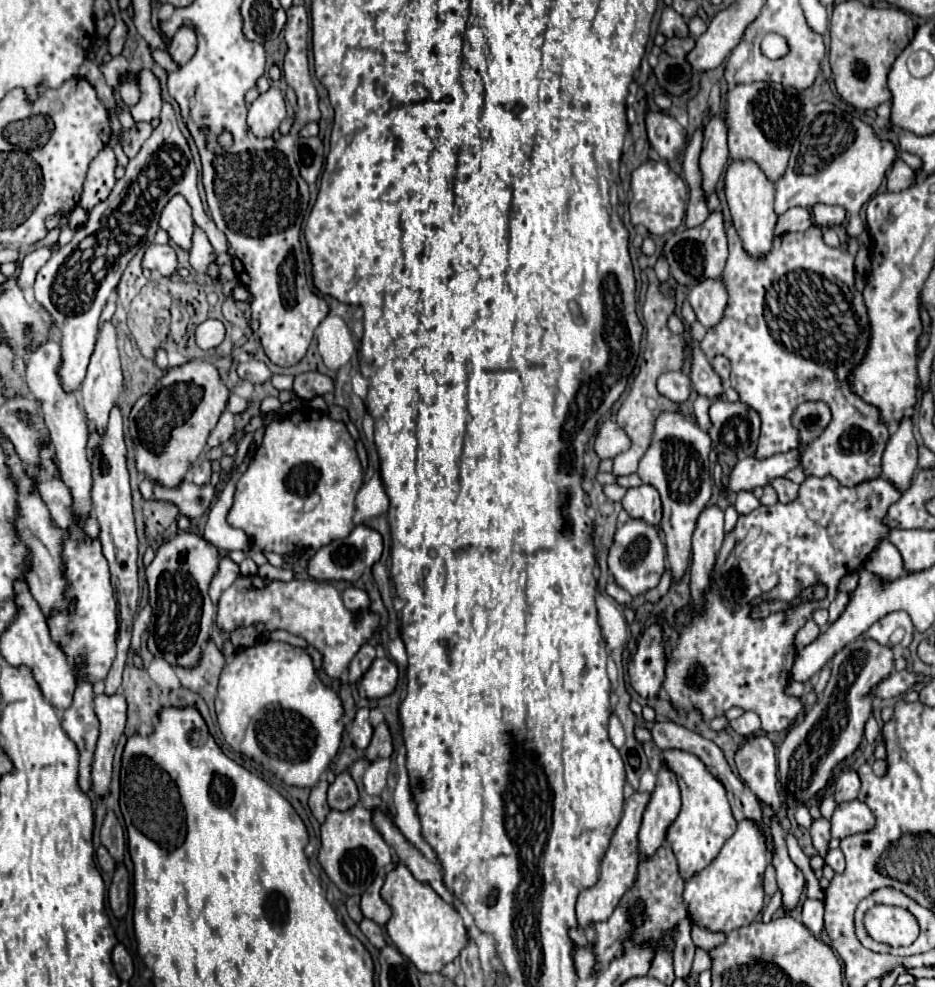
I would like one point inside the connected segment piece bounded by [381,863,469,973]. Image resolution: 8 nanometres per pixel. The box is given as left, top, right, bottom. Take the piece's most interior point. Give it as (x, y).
(429, 931)

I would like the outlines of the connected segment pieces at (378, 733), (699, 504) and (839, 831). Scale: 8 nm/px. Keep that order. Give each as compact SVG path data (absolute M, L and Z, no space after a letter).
M379 723L375 727L373 739L371 739L365 755L367 755L369 761L375 761L375 759L381 759L381 757L391 757L391 753L393 753L393 737L391 737L391 731L389 731L387 723Z
M665 411L655 419L655 429L651 445L639 461L637 475L643 483L655 487L663 503L661 531L667 545L667 561L673 573L673 579L681 579L691 555L691 535L695 531L697 517L711 499L711 471L709 471L709 453L711 439L699 429L699 425L685 411Z
M851 801L837 807L831 821L831 835L843 839L847 835L871 831L871 827L875 827L875 817L871 815L871 809L861 801Z

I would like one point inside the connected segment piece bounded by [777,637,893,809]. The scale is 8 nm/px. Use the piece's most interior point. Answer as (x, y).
(807, 758)

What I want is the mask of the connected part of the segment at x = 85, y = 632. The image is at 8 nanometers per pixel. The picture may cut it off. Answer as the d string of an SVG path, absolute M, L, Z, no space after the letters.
M65 535L63 543L63 559L65 559L65 573L69 577L69 591L67 595L77 599L75 609L65 615L53 611L47 619L51 629L53 641L61 645L69 663L77 663L81 655L87 657L85 667L81 673L87 675L91 683L103 679L115 659L115 639L117 639L117 601L109 583L109 567L101 553L99 539L93 541L73 541Z

